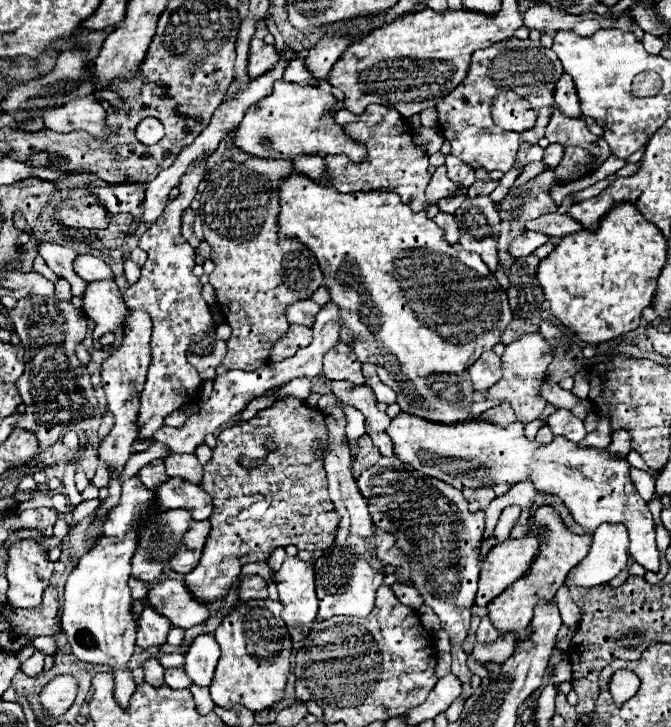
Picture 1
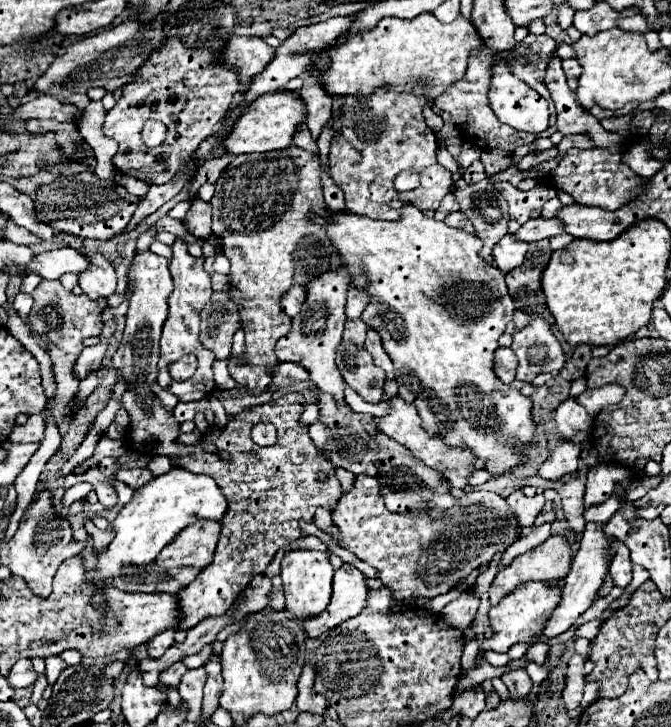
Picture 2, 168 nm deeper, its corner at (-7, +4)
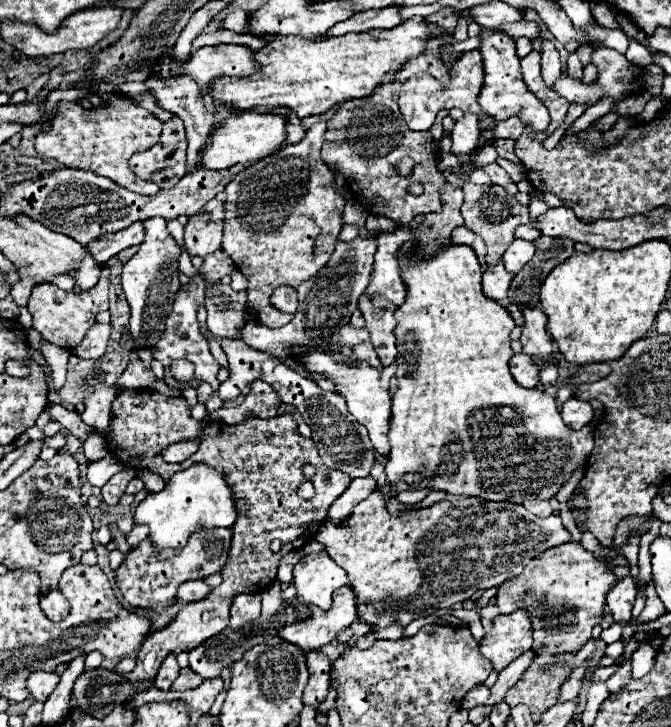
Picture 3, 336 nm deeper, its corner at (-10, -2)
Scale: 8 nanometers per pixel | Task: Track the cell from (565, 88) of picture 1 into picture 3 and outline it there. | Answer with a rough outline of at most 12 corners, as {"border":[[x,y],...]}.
{"border":[[576,52],[568,56],[566,74],[582,78],[582,62]]}

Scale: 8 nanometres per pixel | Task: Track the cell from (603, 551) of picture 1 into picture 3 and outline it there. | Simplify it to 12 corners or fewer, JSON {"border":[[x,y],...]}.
{"border":[[630,576],[618,580],[608,594],[616,622],[632,620],[636,586]]}

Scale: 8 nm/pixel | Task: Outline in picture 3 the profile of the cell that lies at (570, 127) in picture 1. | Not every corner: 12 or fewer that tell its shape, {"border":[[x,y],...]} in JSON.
{"border":[[544,40],[542,76],[548,86],[562,74],[558,50]]}

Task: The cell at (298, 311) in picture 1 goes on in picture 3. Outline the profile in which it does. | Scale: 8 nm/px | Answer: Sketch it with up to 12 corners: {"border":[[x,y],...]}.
{"border":[[280,286],[270,304],[280,312],[296,312],[298,296],[290,286]]}

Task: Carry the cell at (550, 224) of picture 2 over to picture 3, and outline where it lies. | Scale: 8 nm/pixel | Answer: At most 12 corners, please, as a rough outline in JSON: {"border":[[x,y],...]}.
{"border":[[514,240],[504,254],[504,268],[518,274],[532,260],[534,242]]}

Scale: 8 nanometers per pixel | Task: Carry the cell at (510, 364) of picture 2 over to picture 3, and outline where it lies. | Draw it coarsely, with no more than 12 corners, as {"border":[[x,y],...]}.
{"border":[[526,354],[510,362],[514,380],[524,388],[540,384],[540,370]]}

